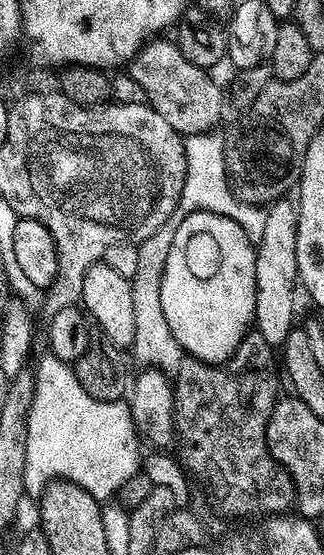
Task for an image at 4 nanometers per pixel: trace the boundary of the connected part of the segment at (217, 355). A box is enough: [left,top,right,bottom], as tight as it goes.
[161,213,256,365]

